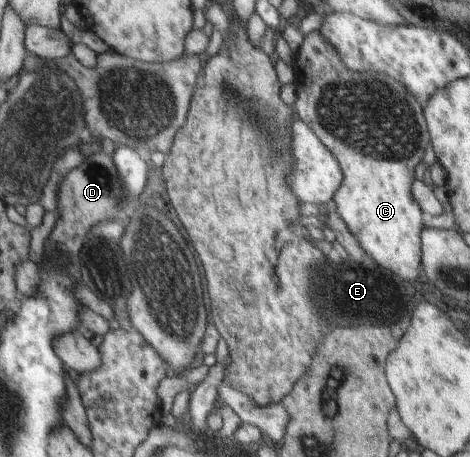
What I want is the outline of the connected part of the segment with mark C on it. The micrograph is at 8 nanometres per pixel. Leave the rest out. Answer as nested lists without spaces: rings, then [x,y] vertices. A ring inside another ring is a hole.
[[[317,32],[303,38],[294,54],[295,102],[292,104],[298,119],[307,124],[313,134],[325,144],[339,165],[342,179],[332,200],[336,212],[359,248],[381,268],[389,270],[403,280],[417,280],[421,268],[421,209],[411,193],[413,172],[425,154],[429,136],[425,119],[417,100],[405,90],[403,84],[395,82],[381,72],[351,72],[343,66],[341,58]]]

